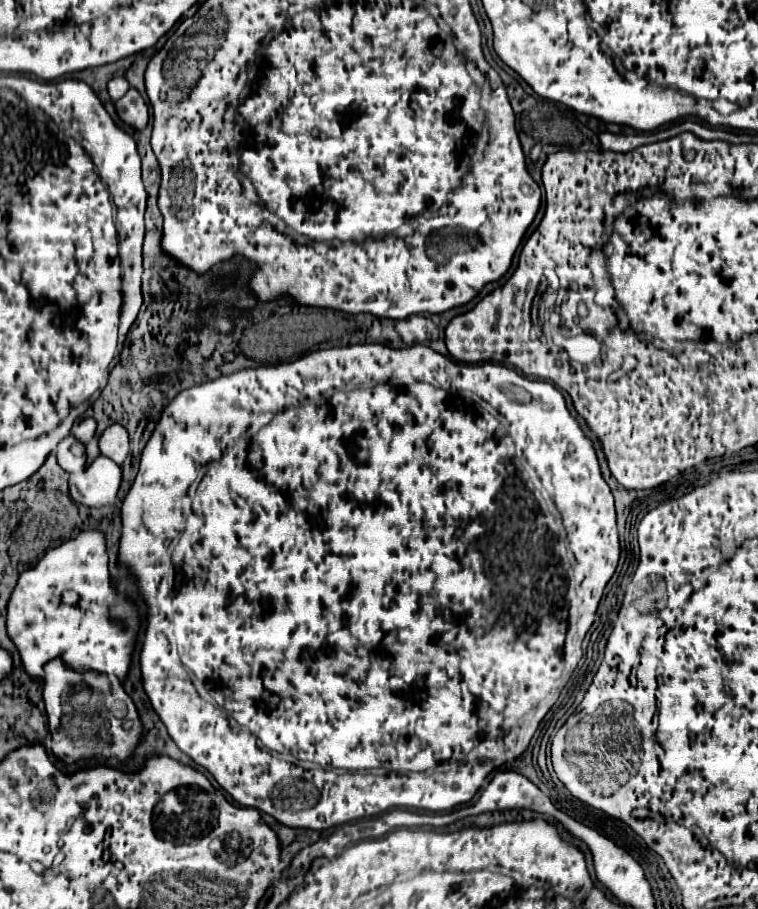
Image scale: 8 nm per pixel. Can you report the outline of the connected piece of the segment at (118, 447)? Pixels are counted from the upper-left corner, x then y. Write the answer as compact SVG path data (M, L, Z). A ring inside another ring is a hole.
M119 423L109 425L99 437L99 451L101 451L101 455L105 455L111 461L115 461L117 465L121 465L129 455L127 429Z

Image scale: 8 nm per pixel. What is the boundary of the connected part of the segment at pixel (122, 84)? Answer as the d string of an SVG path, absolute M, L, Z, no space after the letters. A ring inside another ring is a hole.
M113 77L113 79L109 81L107 89L109 89L111 101L117 101L117 99L121 99L121 97L129 91L129 83L127 83L127 79L123 79L123 77Z

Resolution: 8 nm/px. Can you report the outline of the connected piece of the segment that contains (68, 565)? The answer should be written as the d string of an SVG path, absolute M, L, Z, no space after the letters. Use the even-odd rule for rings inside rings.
M81 531L75 539L63 541L59 547L49 549L33 567L25 569L17 585L7 601L7 635L15 643L25 673L35 679L43 681L43 667L53 661L61 659L69 669L75 669L77 673L97 671L105 675L117 675L119 681L127 679L129 667L131 667L131 653L135 649L137 633L139 633L139 611L133 601L129 601L123 593L119 593L113 587L111 573L109 573L109 557L107 557L107 545L105 535L101 531ZM65 591L73 591L77 595L77 603L65 605L61 601ZM121 601L123 603L123 619L117 619L111 615L111 603Z

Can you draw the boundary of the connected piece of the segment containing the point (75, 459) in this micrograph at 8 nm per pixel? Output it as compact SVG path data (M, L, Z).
M67 435L57 445L57 463L67 473L85 469L85 445L81 441L77 441L73 435Z

